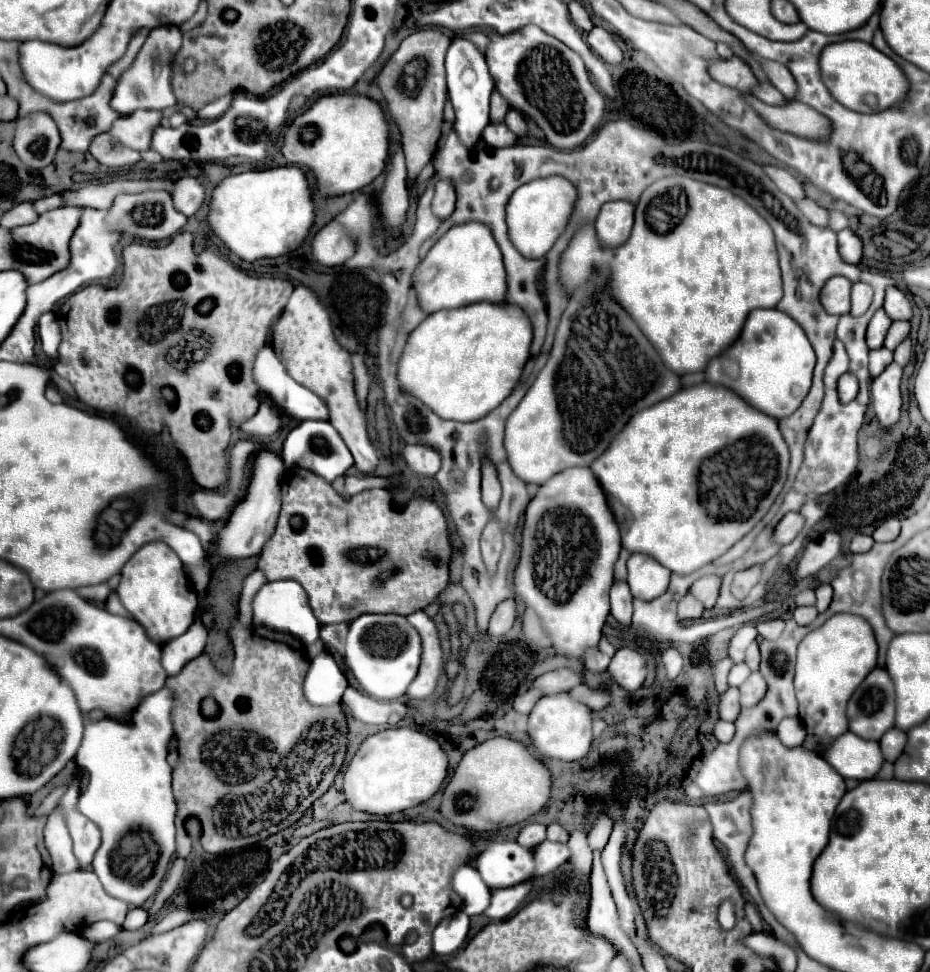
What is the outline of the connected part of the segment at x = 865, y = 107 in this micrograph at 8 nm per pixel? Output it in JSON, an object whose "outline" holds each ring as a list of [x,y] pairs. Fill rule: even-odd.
{"outline":[[[846,40],[826,46],[820,56],[820,68],[826,88],[832,92],[832,96],[854,112],[882,112],[908,98],[906,94],[910,90],[910,80],[906,78],[904,70],[868,42]]]}

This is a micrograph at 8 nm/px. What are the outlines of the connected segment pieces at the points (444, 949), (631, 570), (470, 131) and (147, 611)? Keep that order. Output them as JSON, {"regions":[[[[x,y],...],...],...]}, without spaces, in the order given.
{"regions":[[[[462,910],[452,918],[444,918],[434,930],[434,954],[450,956],[466,940],[470,930],[470,918]]],[[[632,554],[628,560],[628,582],[634,598],[654,600],[666,592],[670,570],[648,554]]],[[[456,38],[450,45],[445,58],[448,97],[454,107],[454,130],[460,140],[474,148],[484,126],[490,122],[490,96],[494,92],[494,78],[490,76],[484,54],[476,44],[464,38]]],[[[152,542],[142,546],[122,568],[122,580],[118,596],[126,610],[140,622],[146,634],[156,642],[164,644],[176,636],[182,636],[194,622],[198,608],[198,596],[194,594],[192,582],[188,580],[180,558],[164,542]]]]}

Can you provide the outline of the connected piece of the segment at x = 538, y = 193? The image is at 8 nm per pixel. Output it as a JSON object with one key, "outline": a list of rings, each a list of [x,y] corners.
{"outline":[[[548,176],[538,178],[534,182],[528,182],[520,186],[508,206],[506,206],[506,222],[508,222],[508,234],[518,252],[526,258],[542,258],[558,240],[558,236],[566,230],[568,220],[574,212],[574,202],[578,198],[576,186],[566,180],[564,176]]]}

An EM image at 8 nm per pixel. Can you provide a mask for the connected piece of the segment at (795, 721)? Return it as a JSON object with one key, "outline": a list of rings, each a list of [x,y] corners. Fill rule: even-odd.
{"outline":[[[784,718],[778,728],[776,728],[776,736],[782,740],[784,746],[788,748],[796,748],[804,742],[804,734],[806,730],[802,728],[802,722],[800,718]]]}

